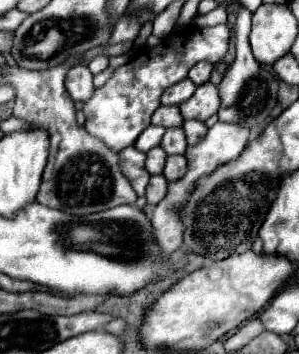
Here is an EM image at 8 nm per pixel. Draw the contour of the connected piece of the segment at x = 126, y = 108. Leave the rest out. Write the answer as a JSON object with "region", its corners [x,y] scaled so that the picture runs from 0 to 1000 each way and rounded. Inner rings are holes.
{"region":[[[729,68],[709,79],[629,79],[589,107],[582,130],[482,130],[475,147],[448,153],[435,181],[388,192],[381,215],[314,260],[308,282],[281,294],[288,373],[341,395],[375,429],[401,429],[448,407],[455,384],[468,384],[468,373],[502,350],[515,311],[535,299],[542,260],[595,226],[615,226],[649,175],[689,169],[702,181],[729,181],[763,147],[763,113],[769,79],[756,68]]]}

